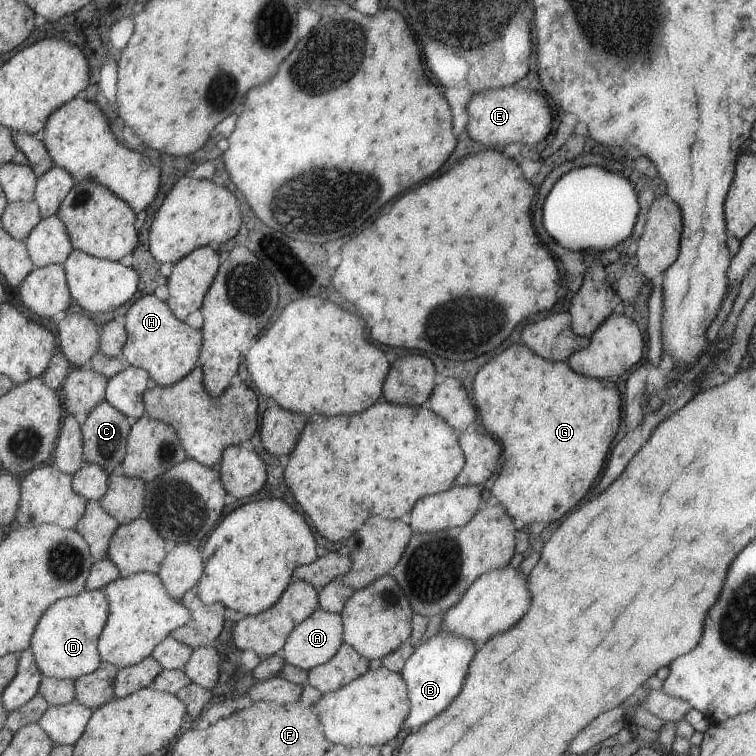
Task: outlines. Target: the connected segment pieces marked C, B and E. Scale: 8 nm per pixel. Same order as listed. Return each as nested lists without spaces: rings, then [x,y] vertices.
[[[103,400],[93,407],[80,426],[82,457],[99,465],[107,474],[118,470],[125,456],[131,421]]]
[[[438,631],[426,642],[414,647],[413,654],[405,661],[399,674],[405,681],[410,702],[408,715],[403,719],[403,728],[416,730],[430,718],[440,713],[461,690],[469,661],[475,654],[472,642]]]
[[[511,85],[500,89],[485,89],[471,95],[465,105],[468,114],[465,132],[473,142],[487,144],[494,148],[503,148],[511,143],[520,145],[535,144],[549,134],[551,115],[547,102],[539,92],[531,92]]]

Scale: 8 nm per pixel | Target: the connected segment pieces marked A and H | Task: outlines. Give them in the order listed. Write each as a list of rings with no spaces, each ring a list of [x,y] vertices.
[[[321,608],[315,609],[304,621],[298,622],[286,636],[281,647],[284,662],[306,671],[327,662],[342,643],[342,618],[337,613],[328,613]]]
[[[153,293],[141,295],[124,314],[126,341],[122,354],[127,365],[145,370],[159,386],[166,387],[181,380],[198,364],[198,354],[202,345],[201,329],[188,326],[173,316],[166,301]]]

